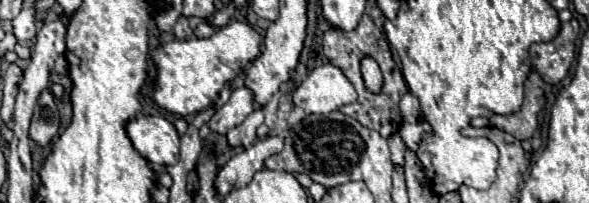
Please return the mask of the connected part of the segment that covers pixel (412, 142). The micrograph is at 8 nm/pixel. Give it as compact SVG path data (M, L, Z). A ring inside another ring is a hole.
M421 120L421 122L417 122L417 124L405 122L405 124L401 126L401 130L399 130L399 136L401 136L401 140L405 142L407 150L417 152L423 134L429 134L429 132L431 132L431 124L429 124L427 120Z

